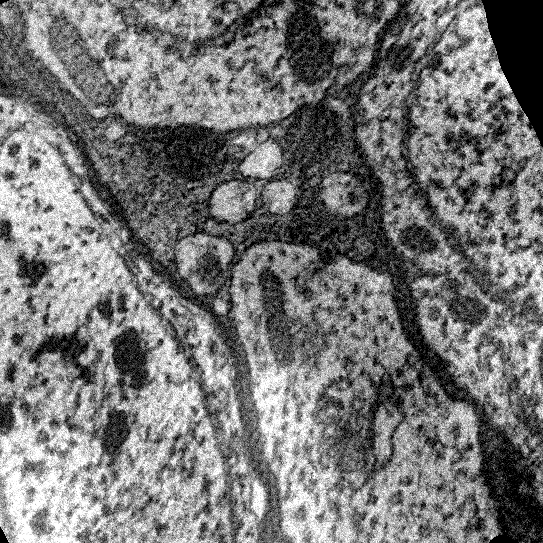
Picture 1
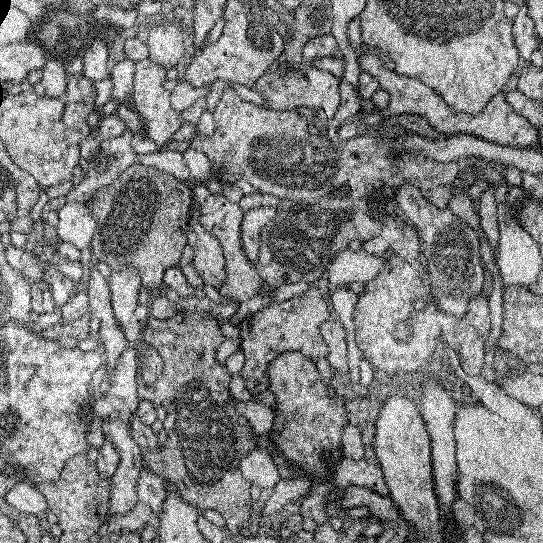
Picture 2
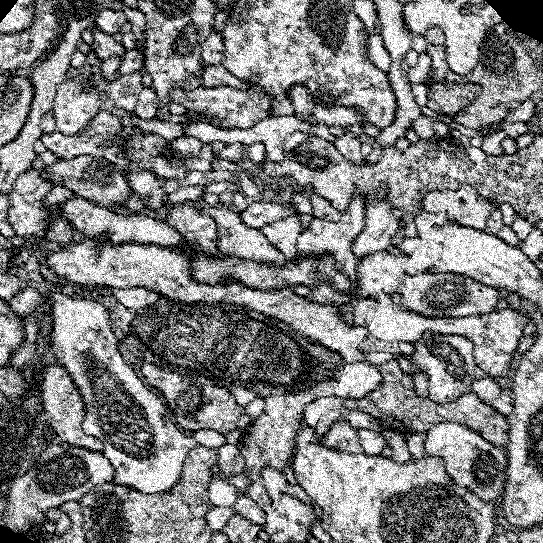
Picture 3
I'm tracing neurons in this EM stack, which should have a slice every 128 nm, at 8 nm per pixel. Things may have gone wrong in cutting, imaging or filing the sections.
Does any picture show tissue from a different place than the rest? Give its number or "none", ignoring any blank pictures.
1

